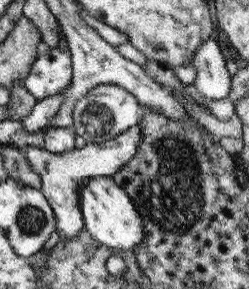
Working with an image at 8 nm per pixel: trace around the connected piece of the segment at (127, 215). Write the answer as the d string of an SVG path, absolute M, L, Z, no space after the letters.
M110 176L90 178L81 189L83 229L90 233L98 244L116 251L135 252L145 240L145 224L137 211L135 202Z

